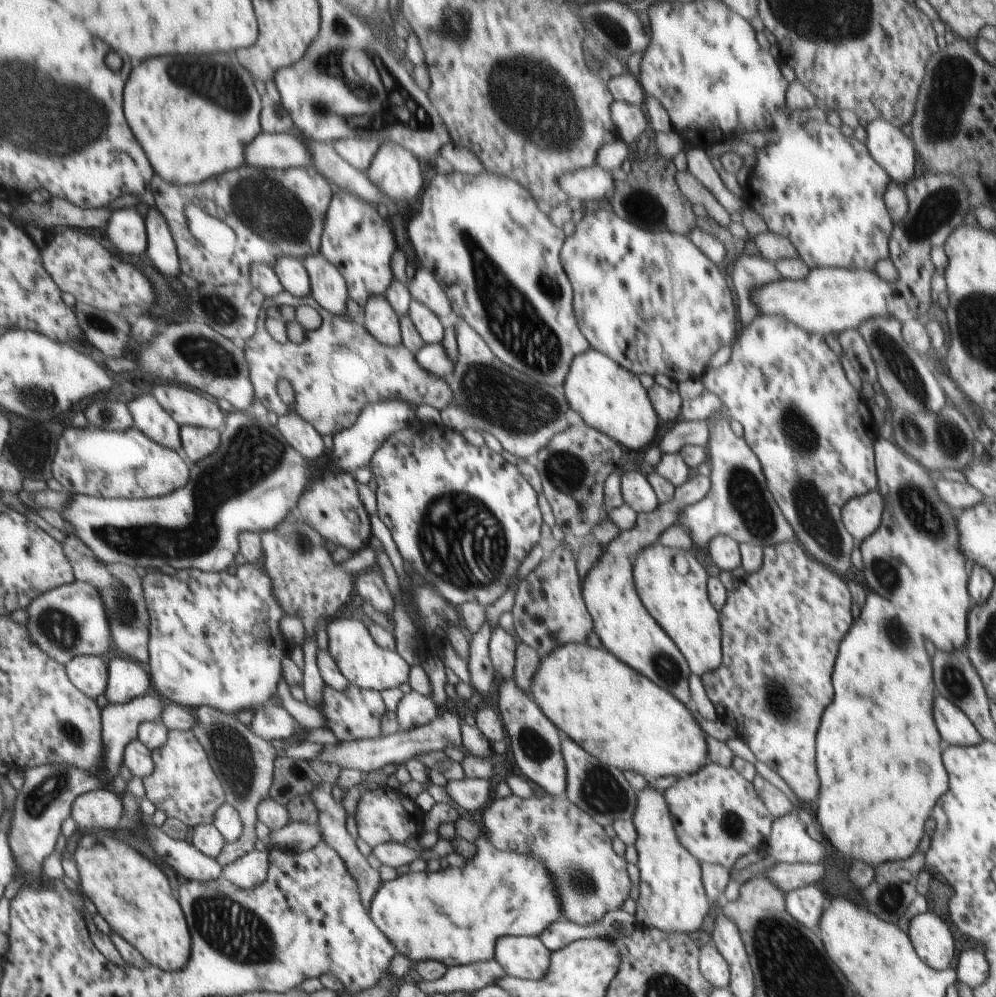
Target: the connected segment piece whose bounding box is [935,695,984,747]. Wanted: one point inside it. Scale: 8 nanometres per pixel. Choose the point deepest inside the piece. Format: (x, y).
(957, 729)

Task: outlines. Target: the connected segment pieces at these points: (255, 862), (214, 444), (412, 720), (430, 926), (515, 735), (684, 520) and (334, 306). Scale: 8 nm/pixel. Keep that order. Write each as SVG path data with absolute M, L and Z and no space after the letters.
M254 849L225 868L225 876L242 888L256 888L269 877L269 852Z
M186 425L182 431L184 456L190 463L204 461L221 448L224 434L218 429Z
M416 691L405 694L400 699L396 711L399 731L403 733L430 724L439 716L439 708L435 702Z
M480 834L475 840L476 852L462 867L448 865L437 871L409 871L393 880L381 881L373 896L369 914L388 936L398 952L414 963L438 961L445 967L481 963L495 958L496 942L506 935L539 937L551 922L561 916L561 899L557 897L551 875L544 865L512 851L501 851Z
M515 676L504 679L499 687L498 710L510 736L512 756L526 778L536 782L548 795L564 797L568 788L568 766L560 746L562 734L541 708L532 701L530 695L520 688Z
M721 406L709 418L711 489L702 501L683 508L676 524L684 524L690 532L693 547L690 552L704 552L716 535L730 535L740 545L746 543L769 547L785 542L799 542L793 526L785 519L767 482L758 457L748 449L744 437L739 437L731 427L731 417Z
M322 251L309 254L304 262L313 280L316 300L334 314L346 314L351 294L345 274Z

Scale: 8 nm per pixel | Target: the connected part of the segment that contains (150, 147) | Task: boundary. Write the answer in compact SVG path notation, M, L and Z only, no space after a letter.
M220 52L201 56L160 56L136 66L125 90L125 110L130 126L134 126L134 132L142 138L142 146L146 146L158 175L176 184L197 185L246 165L246 147L264 130L264 104L254 80L253 74L243 64Z

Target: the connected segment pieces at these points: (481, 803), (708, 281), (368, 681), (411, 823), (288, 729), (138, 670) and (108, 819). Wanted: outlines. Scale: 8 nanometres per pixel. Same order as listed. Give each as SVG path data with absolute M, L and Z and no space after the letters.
M462 778L457 781L448 781L444 790L460 808L469 813L484 809L486 802L493 799L490 795L489 779Z
M590 204L584 208L584 219L576 224L576 230L570 238L566 238L564 246L561 248L561 263L564 272L568 274L569 281L572 282L574 288L574 312L575 317L586 340L590 342L597 351L609 355L614 362L625 367L626 370L633 372L635 375L647 374L653 376L655 374L665 374L677 382L685 380L700 379L704 374L710 358L716 354L716 350L720 346L724 346L726 342L732 340L734 336L734 328L736 328L736 306L734 306L734 298L732 292L726 284L726 278L718 272L718 268L712 264L712 261L684 235L671 232L642 232L640 227L620 218L614 211L602 210L597 208L596 204Z
M336 618L329 624L331 645L329 651L334 655L349 682L368 690L383 691L402 686L409 682L411 667L400 654L382 650L372 638L368 628L354 618Z
M373 790L362 796L355 811L359 837L372 849L382 843L404 843L410 836L418 837L418 826L424 815L424 812L420 812L408 797L400 796L398 800L394 800L394 796L374 794Z
M274 698L274 702L258 709L250 727L258 736L266 740L288 741L296 734L299 725L294 716L282 707L280 698Z
M115 657L110 661L107 698L110 703L126 704L153 692L153 676L135 659Z
M106 788L82 794L73 806L73 817L84 830L120 829L126 822L126 814L123 798Z

